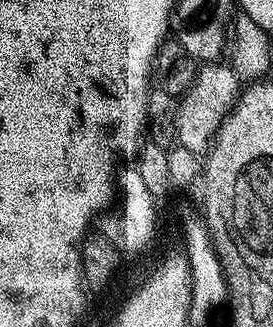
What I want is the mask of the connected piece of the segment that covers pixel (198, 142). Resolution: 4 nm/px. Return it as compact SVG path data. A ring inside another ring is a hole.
M207 62L195 73L188 92L183 93L175 112L175 139L178 147L200 154L210 149L219 127L241 95L241 82L227 62Z

